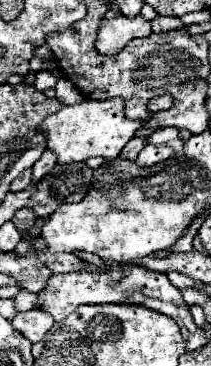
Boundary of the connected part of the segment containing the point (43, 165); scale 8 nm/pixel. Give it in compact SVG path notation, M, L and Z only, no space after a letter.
M46 150L46 152L40 156L40 160L32 166L32 172L34 172L34 180L32 180L32 182L40 182L40 180L54 168L54 164L56 164L54 154L50 154L50 150Z

